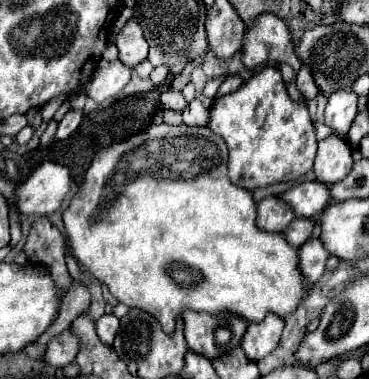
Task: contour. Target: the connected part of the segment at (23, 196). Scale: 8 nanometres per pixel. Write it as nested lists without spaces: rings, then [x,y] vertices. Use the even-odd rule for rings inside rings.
[[[44,162],[16,190],[16,206],[22,214],[50,216],[60,210],[70,184],[72,176],[66,166]]]

